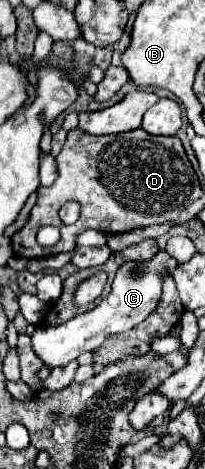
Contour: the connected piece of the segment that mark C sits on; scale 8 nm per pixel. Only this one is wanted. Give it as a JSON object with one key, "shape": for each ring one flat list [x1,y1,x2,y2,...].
{"shape":[[158,252,148,262,140,262,140,264,126,262,126,264,122,264,116,272,110,294,94,310,78,314,60,326,36,326,34,328,34,332,30,336,34,354,48,368,66,366,68,362,76,360,80,354,92,352,94,348,98,348,106,340,106,336,134,328,150,312,154,312,154,308,160,300,160,294,162,294,162,280,166,274,174,272,174,266,178,266,178,262,172,256,168,256,166,252]]}

